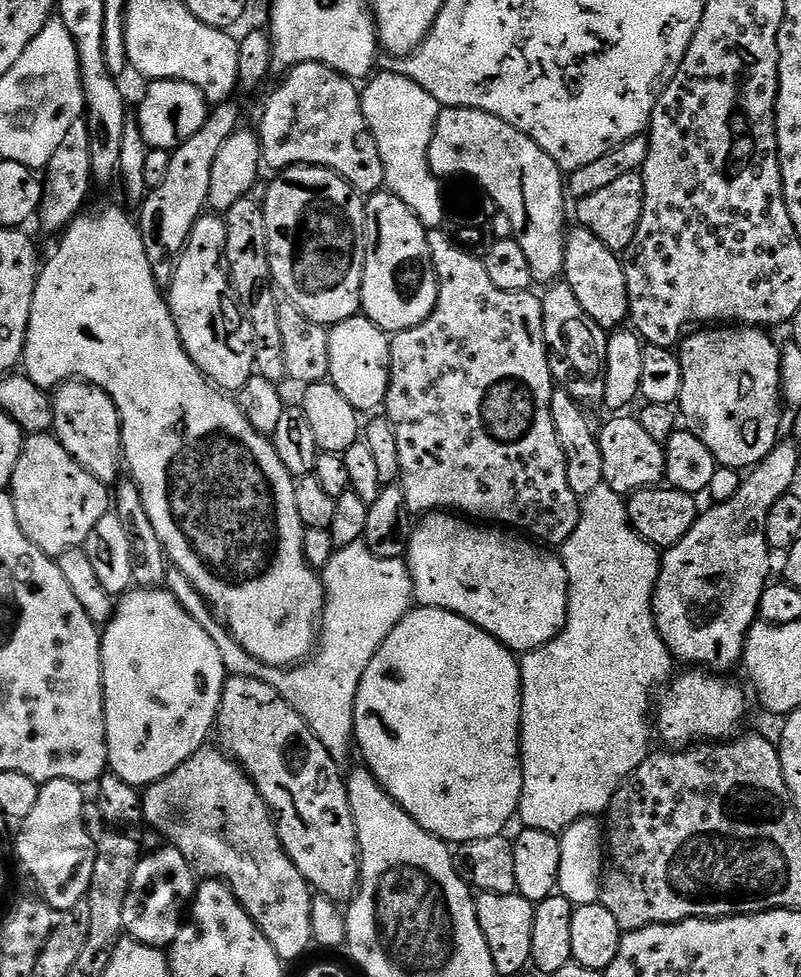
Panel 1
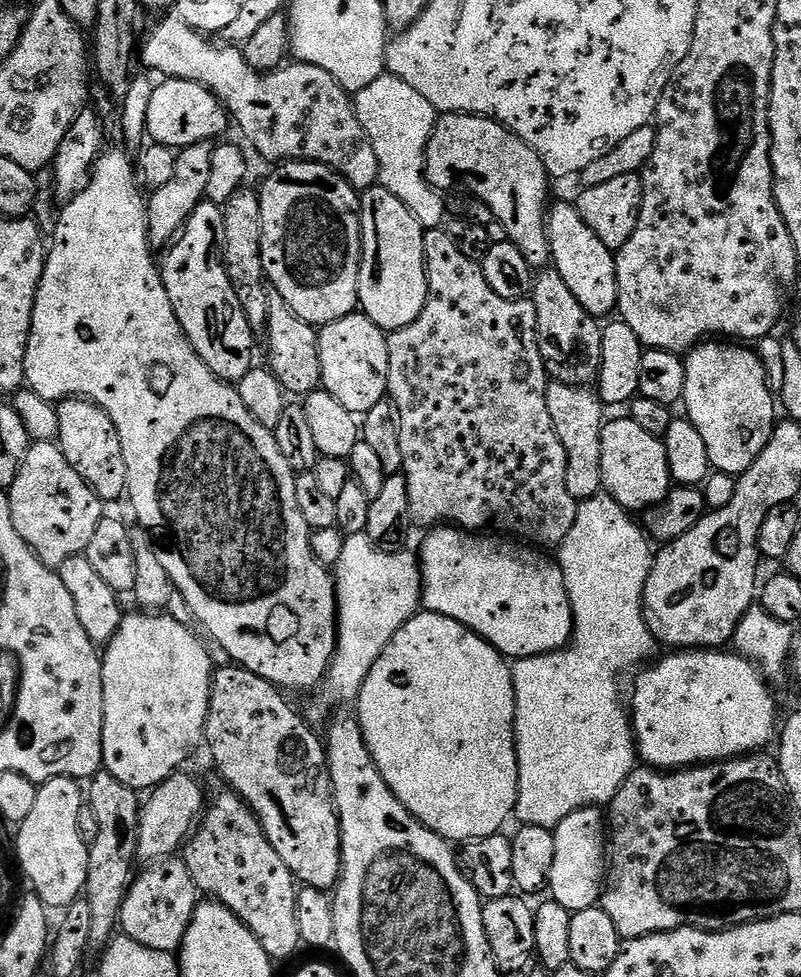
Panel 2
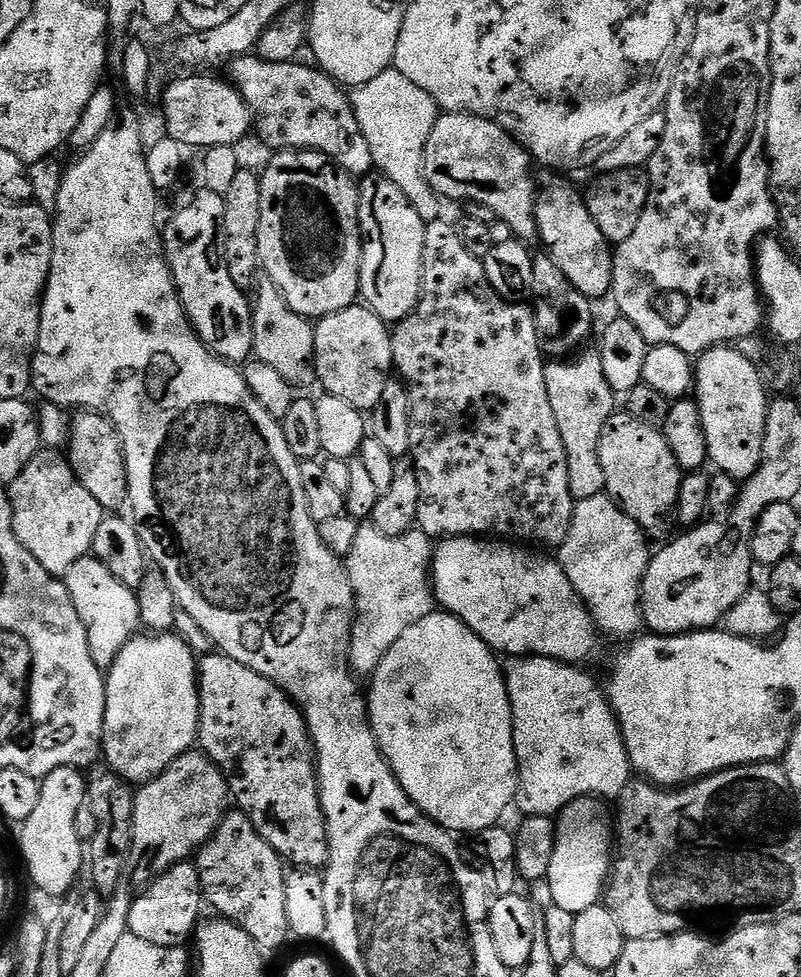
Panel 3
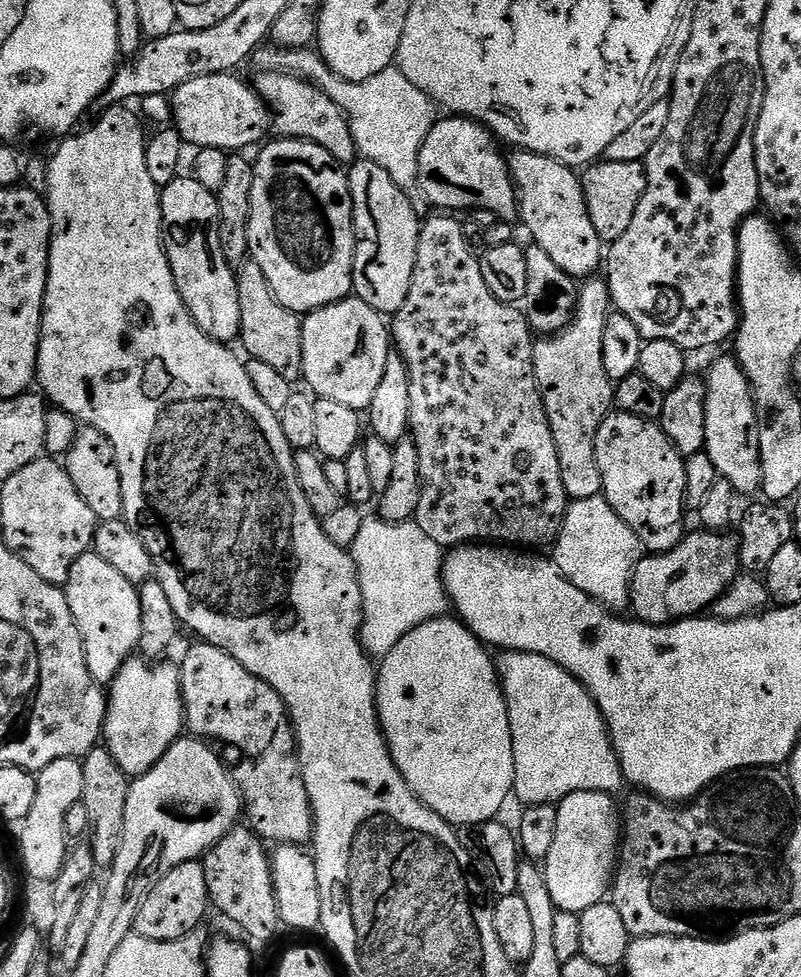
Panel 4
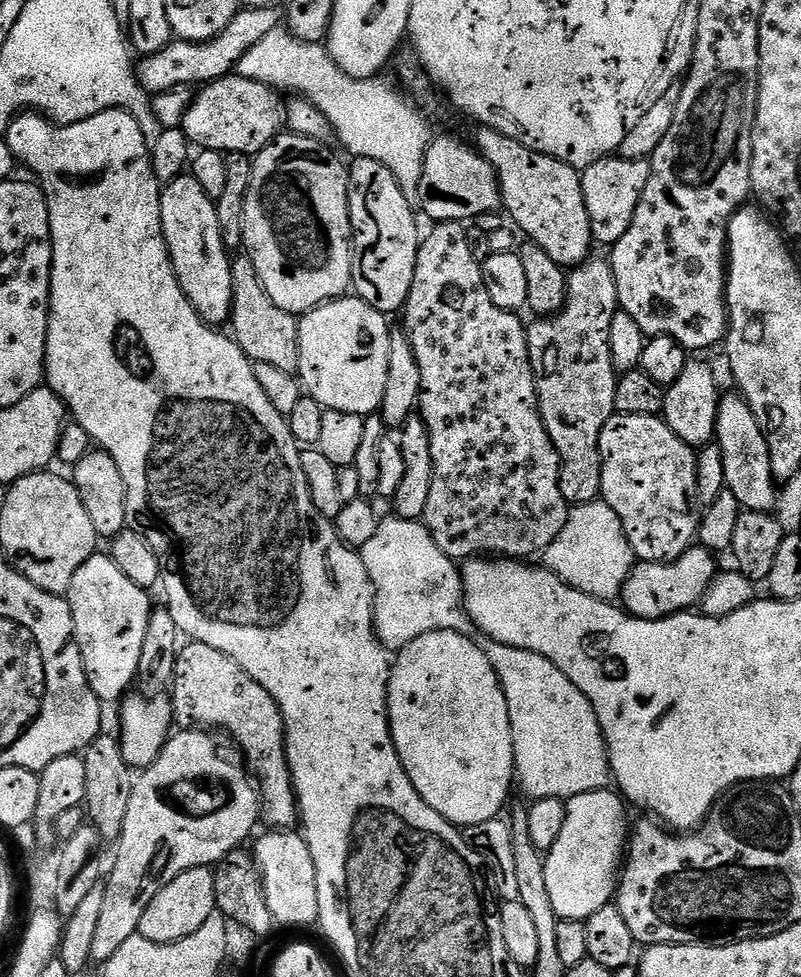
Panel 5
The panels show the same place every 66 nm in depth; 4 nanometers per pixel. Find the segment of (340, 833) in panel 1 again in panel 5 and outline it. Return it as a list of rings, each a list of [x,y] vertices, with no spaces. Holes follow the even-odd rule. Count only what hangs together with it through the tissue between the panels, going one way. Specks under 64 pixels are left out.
[[[188,642],[174,662],[170,685],[172,719],[180,730],[217,730],[225,728],[244,747],[248,760],[256,764],[260,814],[272,830],[288,830],[297,823],[298,809],[288,774],[284,745],[284,723],[278,706],[234,658],[214,650],[214,646]],[[260,779],[260,784],[259,780]],[[293,823],[293,824],[292,824]]]

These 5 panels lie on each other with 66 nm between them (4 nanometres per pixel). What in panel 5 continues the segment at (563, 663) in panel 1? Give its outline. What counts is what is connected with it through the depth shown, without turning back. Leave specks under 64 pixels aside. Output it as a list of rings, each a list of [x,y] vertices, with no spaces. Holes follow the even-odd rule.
[[[603,500],[575,505],[558,538],[544,553],[544,559],[545,567],[572,588],[607,600],[619,597],[625,578],[636,562],[618,514]],[[480,634],[475,637],[476,644],[486,654],[490,666],[498,674],[498,682],[506,694],[506,702],[510,710],[510,730],[514,746],[514,769],[518,788],[532,800],[542,798],[558,798],[565,802],[578,794],[597,792],[599,788],[608,788],[610,773],[608,770],[608,751],[604,746],[604,735],[598,726],[598,718],[590,706],[588,699],[542,654],[534,654],[530,650],[518,650],[505,644],[499,644]]]

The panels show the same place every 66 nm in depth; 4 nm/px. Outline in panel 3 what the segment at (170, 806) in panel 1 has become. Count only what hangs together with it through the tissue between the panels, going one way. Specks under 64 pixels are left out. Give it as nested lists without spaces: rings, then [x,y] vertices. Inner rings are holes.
[[[229,811],[214,835],[195,853],[194,863],[200,875],[203,899],[207,903],[209,900],[223,919],[231,920],[246,930],[257,948],[268,953],[290,940],[285,861],[276,853],[274,846],[258,834],[254,822],[250,822],[245,812]]]

